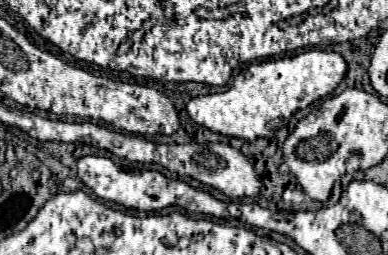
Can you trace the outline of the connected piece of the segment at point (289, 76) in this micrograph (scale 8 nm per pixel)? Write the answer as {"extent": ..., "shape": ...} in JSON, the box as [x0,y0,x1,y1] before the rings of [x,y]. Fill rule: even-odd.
{"extent":[186,48,348,140],"shape":[[[314,48],[296,56],[254,64],[246,72],[238,74],[226,92],[192,98],[186,110],[194,122],[206,126],[212,132],[240,140],[264,138],[270,134],[268,124],[272,120],[288,120],[294,112],[304,110],[318,98],[332,94],[344,80],[346,72],[348,64],[338,52],[324,52]]]}

